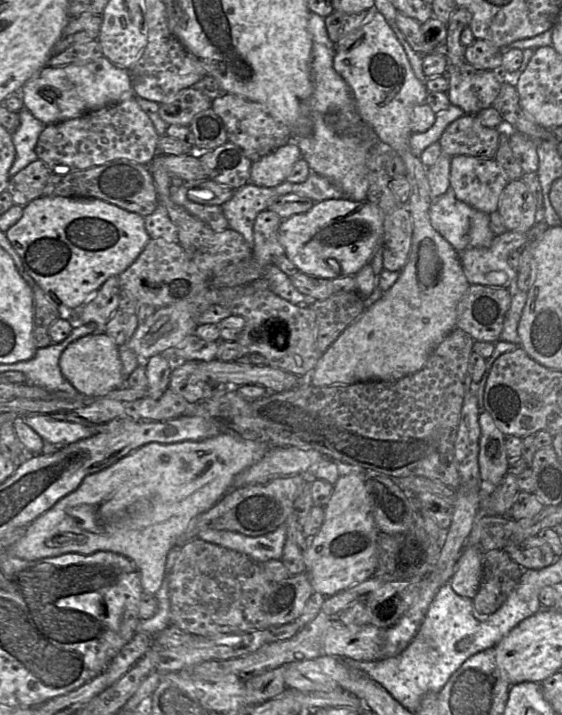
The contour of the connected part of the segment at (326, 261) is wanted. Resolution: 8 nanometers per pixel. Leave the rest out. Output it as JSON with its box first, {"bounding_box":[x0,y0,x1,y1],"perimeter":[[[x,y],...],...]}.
{"bounding_box":[279,199,384,279],"perimeter":[[[327,199],[314,202],[307,212],[282,219],[279,242],[285,250],[285,255],[301,272],[317,278],[334,279],[355,276],[363,266],[371,263],[376,247],[382,242],[383,233],[384,216],[376,204],[351,199]]]}

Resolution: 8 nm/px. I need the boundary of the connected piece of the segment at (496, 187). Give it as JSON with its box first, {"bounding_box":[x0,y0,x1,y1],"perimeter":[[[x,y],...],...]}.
{"bounding_box":[449,155,509,214],"perimeter":[[[456,155],[450,160],[449,182],[459,200],[479,211],[491,214],[498,209],[500,195],[509,180],[495,158]]]}

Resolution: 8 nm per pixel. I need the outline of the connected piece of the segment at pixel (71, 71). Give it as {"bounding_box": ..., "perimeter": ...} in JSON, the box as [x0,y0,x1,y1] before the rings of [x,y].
{"bounding_box":[19,56,135,126],"perimeter":[[[104,56],[85,64],[44,66],[24,83],[19,92],[24,107],[46,126],[77,118],[135,96],[129,70],[111,63]]]}

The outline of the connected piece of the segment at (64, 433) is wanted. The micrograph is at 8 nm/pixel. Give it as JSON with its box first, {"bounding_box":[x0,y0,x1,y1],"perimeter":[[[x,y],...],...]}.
{"bounding_box":[25,415,93,445],"perimeter":[[[28,415],[25,423],[34,430],[44,442],[56,445],[69,445],[89,438],[93,430],[79,423],[56,420],[48,415]]]}

